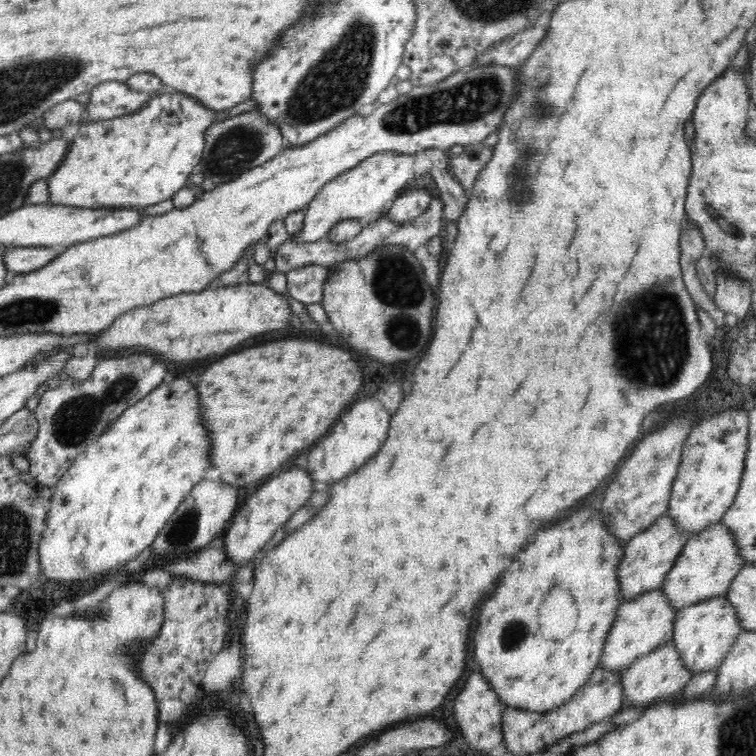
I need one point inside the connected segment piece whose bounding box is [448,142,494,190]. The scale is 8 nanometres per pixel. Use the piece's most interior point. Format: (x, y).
(464, 167)

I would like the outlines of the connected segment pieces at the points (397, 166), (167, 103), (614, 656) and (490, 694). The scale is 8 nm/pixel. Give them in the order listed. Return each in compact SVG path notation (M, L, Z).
M376 152L370 158L362 160L356 168L342 172L327 182L318 194L304 208L302 232L290 236L294 243L307 243L324 240L328 231L344 219L360 219L368 214L383 212L390 203L402 194L406 184L416 178L414 163L417 156L407 156L396 152Z
M165 89L164 93L156 94L156 96L153 96L140 110L136 110L136 112L132 112L132 114L118 116L118 118L111 118L110 120L85 121L84 125L80 125L78 134L71 140L67 148L68 154L64 156L62 164L46 178L48 183L49 202L62 206L75 206L76 208L145 208L150 206L150 204L158 204L159 202L168 200L168 198L172 198L172 195L176 194L176 192L180 190L180 187L186 186L191 172L200 164L204 154L205 130L210 125L218 122L215 114L216 111L210 110L200 103L196 103L196 100L186 97L186 95Z
M661 588L643 592L629 601L622 602L607 635L599 666L608 671L622 672L637 658L672 641L676 611Z
M480 671L473 672L468 676L462 692L458 694L458 698L454 702L454 710L456 710L458 728L460 728L460 732L462 732L462 736L470 748L474 748L480 754L488 754L494 748L498 748L503 740L502 710L505 707L502 701L498 699L496 691L492 689Z

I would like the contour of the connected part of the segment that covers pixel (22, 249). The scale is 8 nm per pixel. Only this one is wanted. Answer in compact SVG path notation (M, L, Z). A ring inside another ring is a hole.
M12 246L3 254L3 263L9 272L29 273L46 266L60 250L47 246Z

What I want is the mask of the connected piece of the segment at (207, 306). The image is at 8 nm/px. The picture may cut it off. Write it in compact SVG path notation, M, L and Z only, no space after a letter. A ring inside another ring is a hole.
M215 283L199 293L181 293L170 298L164 298L150 306L141 306L121 314L106 330L90 333L88 342L92 354L102 354L106 350L126 350L132 346L148 348L156 357L174 362L190 362L206 356L224 356L232 350L238 350L244 342L252 338L260 338L260 334L278 332L286 328L292 312L289 307L291 300L273 291L263 284L242 283L238 285L223 285Z

